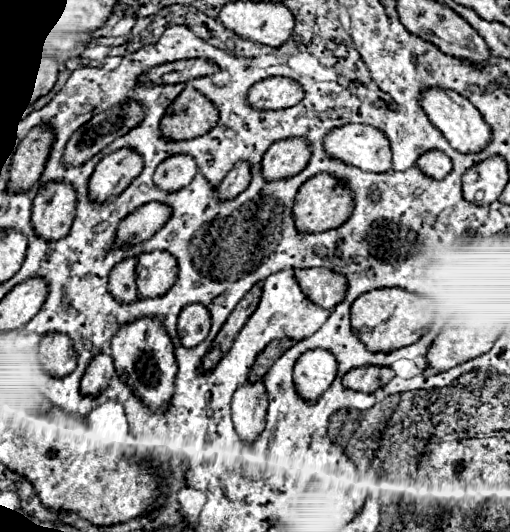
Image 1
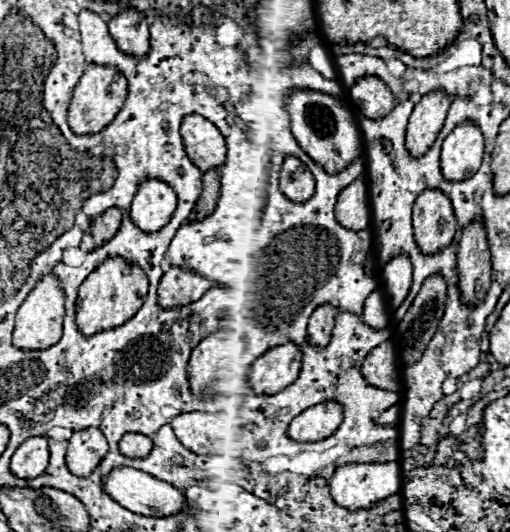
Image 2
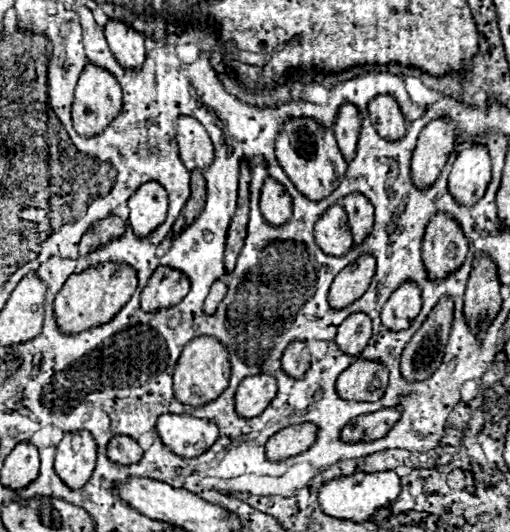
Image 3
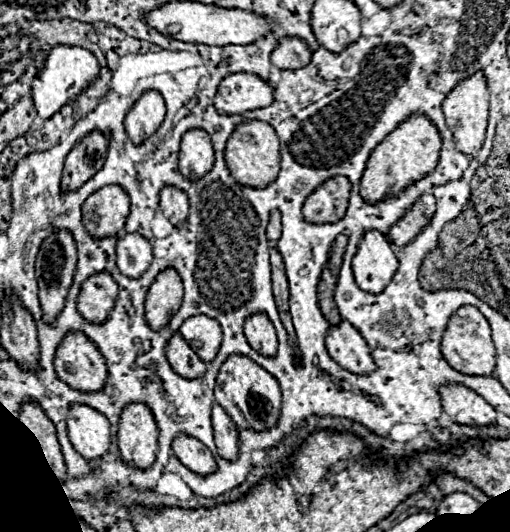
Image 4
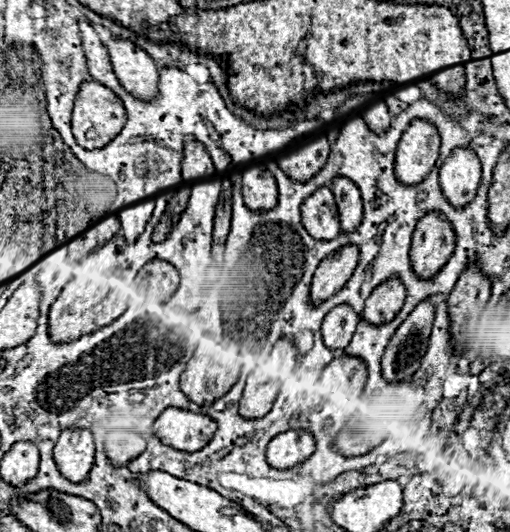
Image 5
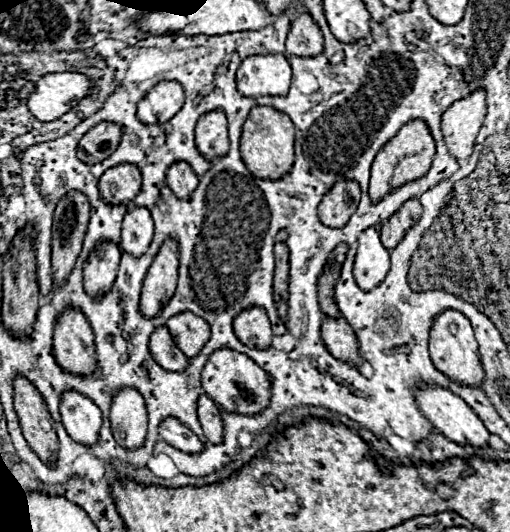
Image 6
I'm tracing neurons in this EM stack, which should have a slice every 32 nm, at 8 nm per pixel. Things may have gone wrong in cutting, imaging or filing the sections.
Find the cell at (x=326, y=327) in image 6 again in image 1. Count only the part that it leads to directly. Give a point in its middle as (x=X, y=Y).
(x=248, y=411)

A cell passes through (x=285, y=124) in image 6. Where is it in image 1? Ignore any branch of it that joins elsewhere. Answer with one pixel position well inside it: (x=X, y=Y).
(x=322, y=201)

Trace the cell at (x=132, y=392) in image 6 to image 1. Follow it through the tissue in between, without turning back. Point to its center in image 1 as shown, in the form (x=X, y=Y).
(x=25, y=299)

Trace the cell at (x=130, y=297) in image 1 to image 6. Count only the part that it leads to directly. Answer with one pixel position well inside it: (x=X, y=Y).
(x=163, y=350)

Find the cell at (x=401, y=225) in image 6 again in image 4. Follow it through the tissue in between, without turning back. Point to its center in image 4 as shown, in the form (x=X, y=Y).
(x=405, y=231)

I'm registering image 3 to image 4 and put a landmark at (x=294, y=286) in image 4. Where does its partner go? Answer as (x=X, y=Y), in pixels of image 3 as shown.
(x=222, y=227)

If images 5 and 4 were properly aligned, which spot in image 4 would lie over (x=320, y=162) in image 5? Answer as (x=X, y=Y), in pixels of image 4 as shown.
(x=218, y=377)

